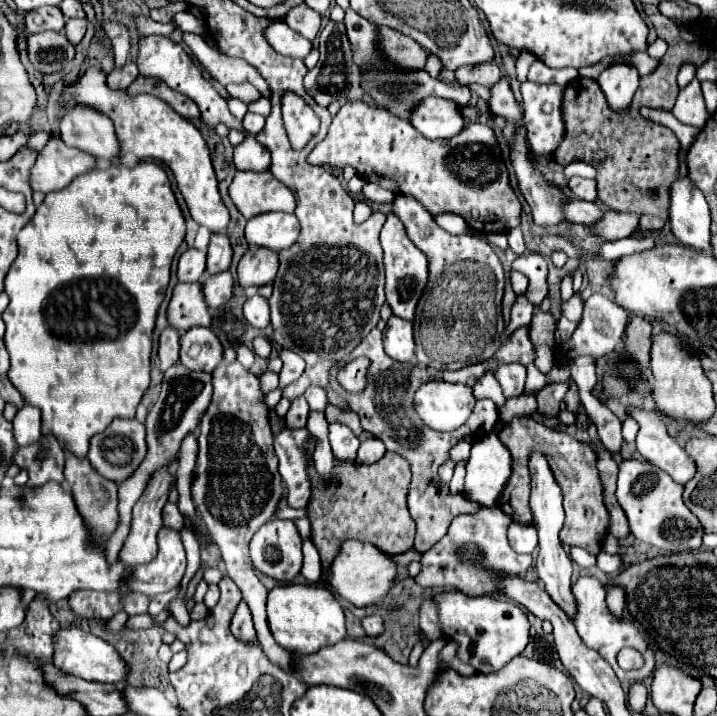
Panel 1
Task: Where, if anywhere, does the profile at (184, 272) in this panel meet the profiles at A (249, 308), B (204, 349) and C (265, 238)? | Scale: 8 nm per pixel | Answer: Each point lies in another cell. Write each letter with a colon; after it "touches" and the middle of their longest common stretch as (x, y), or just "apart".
A: apart
B: apart
C: apart

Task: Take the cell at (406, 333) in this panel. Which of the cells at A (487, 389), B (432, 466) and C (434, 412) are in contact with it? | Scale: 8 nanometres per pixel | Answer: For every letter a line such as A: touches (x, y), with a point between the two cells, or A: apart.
A: apart
B: touches (389, 356)
C: apart

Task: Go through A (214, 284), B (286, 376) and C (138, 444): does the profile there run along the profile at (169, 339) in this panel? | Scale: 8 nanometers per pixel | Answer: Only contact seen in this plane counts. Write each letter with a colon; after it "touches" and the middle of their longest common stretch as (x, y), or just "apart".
A: apart
B: apart
C: apart

